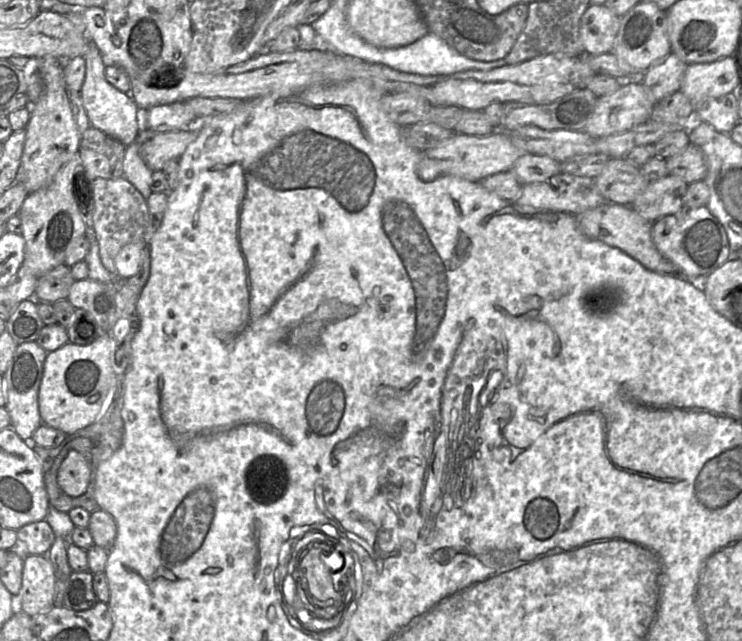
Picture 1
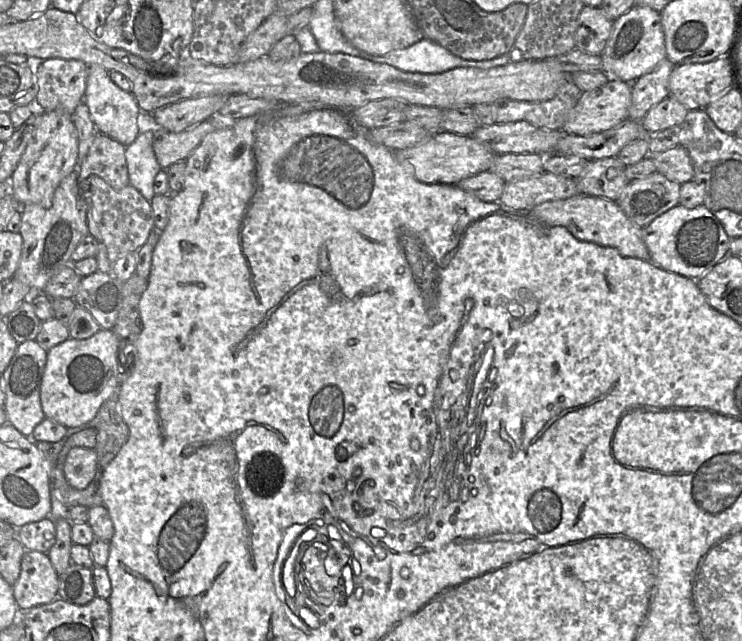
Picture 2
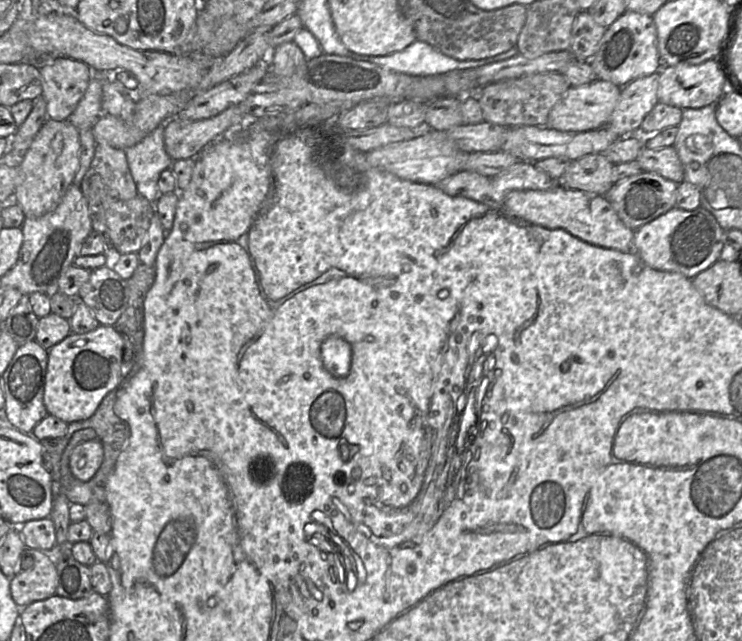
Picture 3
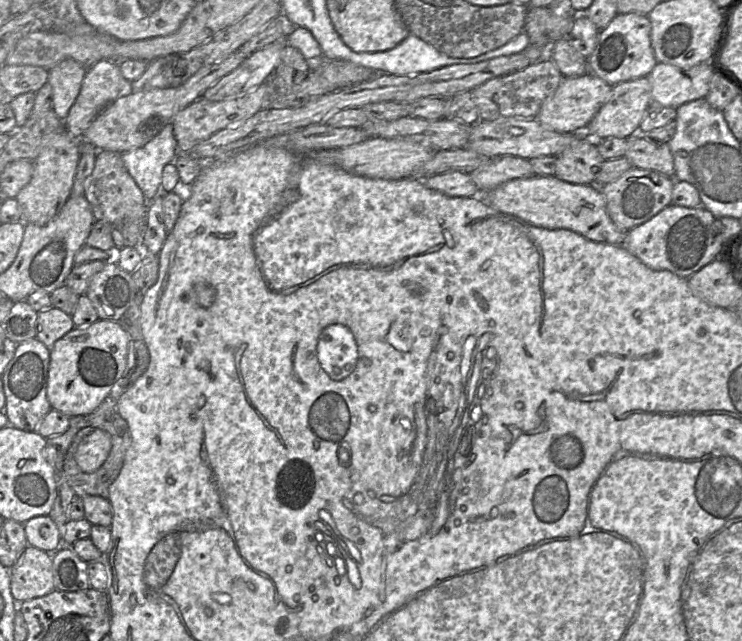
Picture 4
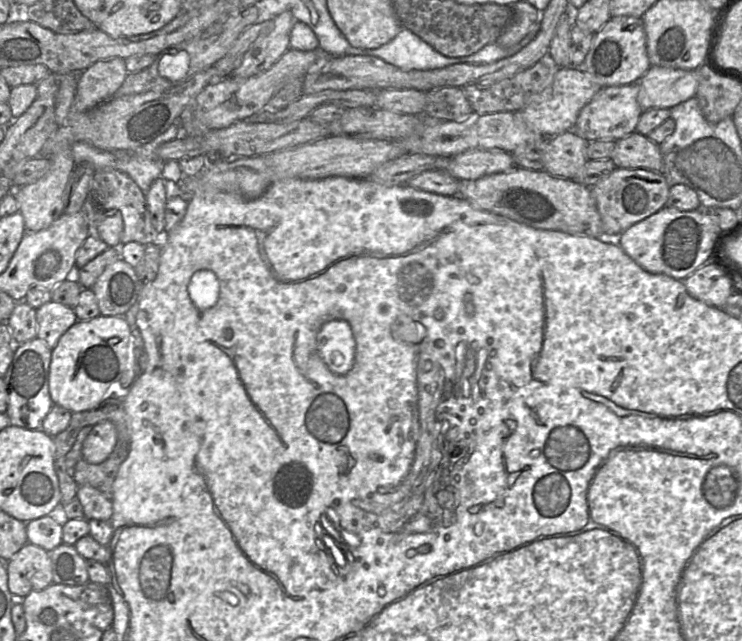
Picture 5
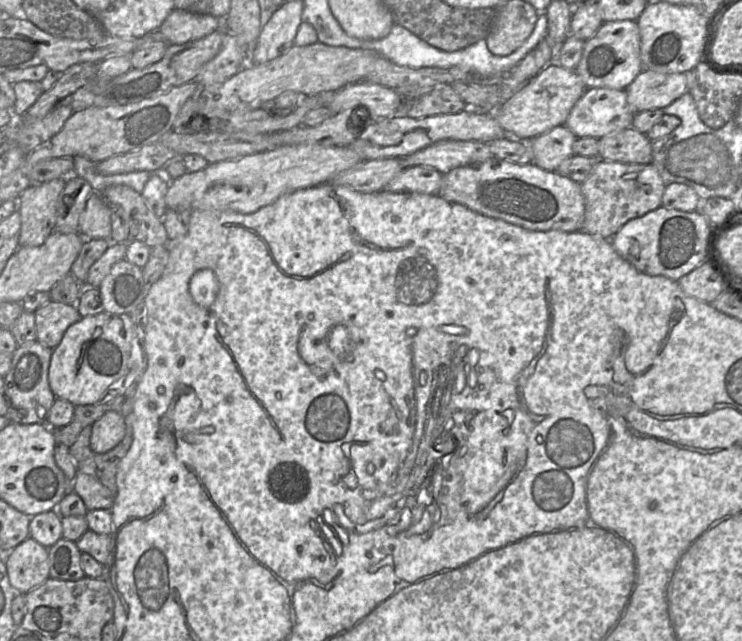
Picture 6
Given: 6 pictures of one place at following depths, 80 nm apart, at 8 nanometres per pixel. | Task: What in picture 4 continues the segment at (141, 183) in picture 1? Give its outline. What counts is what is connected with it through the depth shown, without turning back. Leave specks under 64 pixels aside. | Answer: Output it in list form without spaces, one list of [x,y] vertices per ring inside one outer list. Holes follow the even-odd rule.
[[[172,122],[144,146],[121,154],[123,162],[149,202],[161,190],[164,167],[177,157],[177,142]]]

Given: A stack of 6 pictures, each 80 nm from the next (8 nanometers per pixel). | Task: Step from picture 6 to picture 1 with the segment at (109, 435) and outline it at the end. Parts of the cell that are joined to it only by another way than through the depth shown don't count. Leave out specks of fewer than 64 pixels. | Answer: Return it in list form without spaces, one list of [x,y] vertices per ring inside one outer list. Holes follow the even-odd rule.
[[[70,450],[58,469],[59,487],[65,494],[78,497],[86,492],[90,479],[90,461],[78,451]]]

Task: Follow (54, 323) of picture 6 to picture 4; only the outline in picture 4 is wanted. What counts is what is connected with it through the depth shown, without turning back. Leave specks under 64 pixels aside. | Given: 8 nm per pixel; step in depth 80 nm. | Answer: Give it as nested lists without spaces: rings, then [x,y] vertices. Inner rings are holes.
[[[55,307],[38,312],[36,338],[49,349],[73,328],[72,316]]]

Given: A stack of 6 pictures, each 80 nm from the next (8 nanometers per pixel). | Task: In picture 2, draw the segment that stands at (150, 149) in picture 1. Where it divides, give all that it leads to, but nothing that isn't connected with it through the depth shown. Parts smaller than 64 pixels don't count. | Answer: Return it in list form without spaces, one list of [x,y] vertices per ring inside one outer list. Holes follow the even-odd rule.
[[[206,120],[181,132],[171,132],[155,125],[153,149],[161,168],[168,169],[172,164],[186,160],[217,125],[217,121]]]

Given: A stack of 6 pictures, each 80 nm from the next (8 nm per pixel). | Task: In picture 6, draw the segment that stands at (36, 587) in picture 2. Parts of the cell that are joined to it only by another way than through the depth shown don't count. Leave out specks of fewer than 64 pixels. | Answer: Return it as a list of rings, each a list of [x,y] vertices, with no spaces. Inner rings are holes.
[[[28,537],[5,555],[5,566],[16,593],[26,594],[50,577],[48,549]]]

